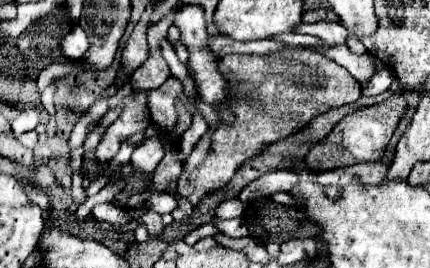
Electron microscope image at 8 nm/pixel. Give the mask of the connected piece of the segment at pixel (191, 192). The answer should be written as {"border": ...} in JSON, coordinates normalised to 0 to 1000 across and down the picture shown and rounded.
{"border":[[[665,179],[651,194],[633,194],[619,209],[600,209],[600,201],[530,201],[521,216],[512,216],[512,269],[521,269],[521,284],[530,291],[530,313],[540,321],[540,351],[549,351],[549,463],[540,470],[507,470],[507,485],[493,507],[493,560],[502,560],[502,575],[488,575],[456,642],[433,649],[423,642],[414,664],[414,716],[423,731],[433,731],[447,761],[456,761],[474,724],[498,716],[507,701],[521,701],[549,627],[581,590],[591,567],[600,567],[614,537],[642,530],[647,515],[660,515],[670,500],[693,493],[698,478],[707,478],[730,433],[763,418],[767,403],[786,403],[800,388],[819,388],[842,358],[837,336],[837,306],[791,239],[781,239],[777,224],[730,194],[730,187],[702,187],[702,179]]]}

